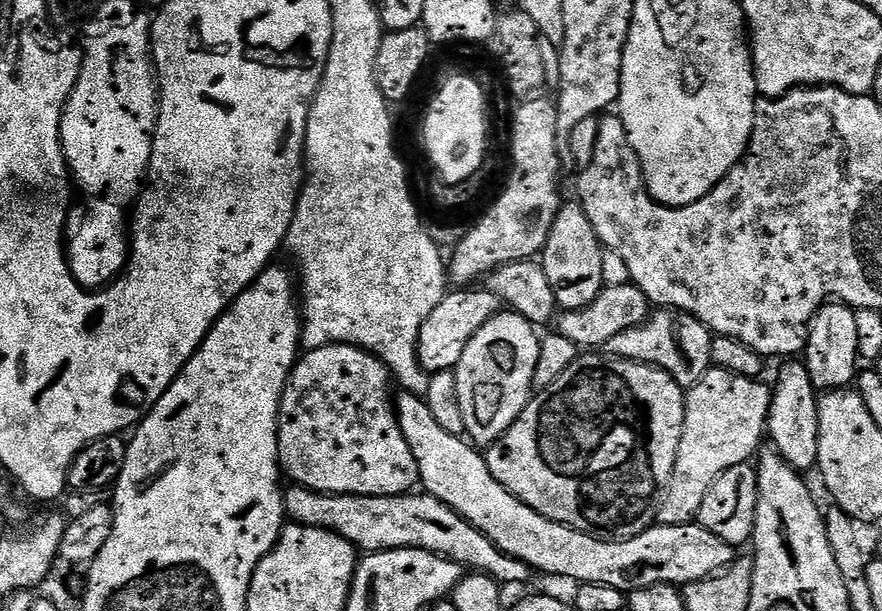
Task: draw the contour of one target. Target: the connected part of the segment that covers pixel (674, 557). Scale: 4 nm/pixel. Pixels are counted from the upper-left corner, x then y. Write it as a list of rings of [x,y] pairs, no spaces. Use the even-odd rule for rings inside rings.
[[[401,391],[395,397],[394,407],[406,446],[410,446],[414,462],[418,462],[423,491],[450,506],[450,510],[466,518],[470,526],[482,530],[498,550],[518,558],[529,569],[536,571],[537,568],[548,576],[565,576],[568,580],[576,580],[577,585],[614,586],[619,592],[631,594],[655,584],[696,584],[723,572],[734,559],[733,545],[722,542],[718,534],[710,534],[710,530],[698,522],[678,526],[657,523],[629,540],[601,538],[554,522],[510,494],[510,490],[490,474],[485,453],[479,447],[473,446],[464,436],[442,430],[423,396]]]

